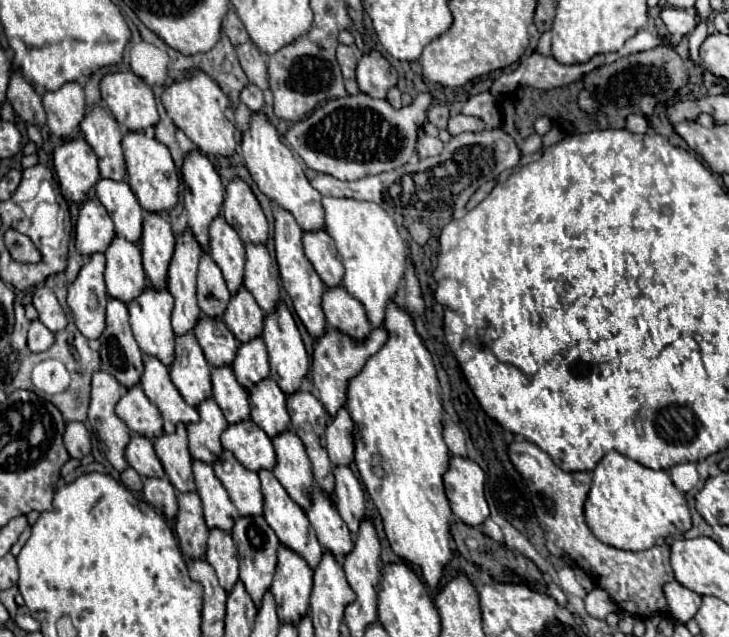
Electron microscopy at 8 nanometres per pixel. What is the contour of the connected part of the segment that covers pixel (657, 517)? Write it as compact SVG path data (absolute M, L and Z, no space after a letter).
M609 451L593 469L585 521L599 541L627 551L649 549L661 537L683 535L691 529L685 495L675 489L667 471L653 471L617 451Z

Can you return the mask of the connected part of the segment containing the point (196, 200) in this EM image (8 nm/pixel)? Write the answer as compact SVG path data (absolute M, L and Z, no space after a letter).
M193 151L191 155L185 157L181 173L183 173L183 185L185 185L185 209L189 215L189 229L195 235L195 241L201 245L203 253L209 253L209 225L215 217L221 215L225 185L217 175L215 167L211 165L211 161L201 151Z

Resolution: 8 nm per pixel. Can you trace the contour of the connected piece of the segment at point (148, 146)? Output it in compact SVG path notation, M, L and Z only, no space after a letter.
M143 131L139 133L127 133L123 137L123 153L127 161L127 181L129 187L133 189L139 205L145 211L171 211L177 205L177 195L179 195L179 177L175 171L175 163L171 159L169 149L159 143L157 139L145 137Z

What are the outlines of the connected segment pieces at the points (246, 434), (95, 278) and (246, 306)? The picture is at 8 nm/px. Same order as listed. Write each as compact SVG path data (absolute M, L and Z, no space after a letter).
M241 421L227 427L221 435L221 443L249 471L273 471L275 467L275 449L271 447L271 439L253 421Z
M95 253L79 271L77 279L69 285L67 305L73 313L77 329L87 339L99 339L105 331L105 305L107 289L103 281L105 255Z
M241 287L239 293L231 297L229 307L223 315L225 325L231 329L231 333L237 337L239 343L247 343L247 339L261 337L263 319L265 315L261 307L245 287Z

